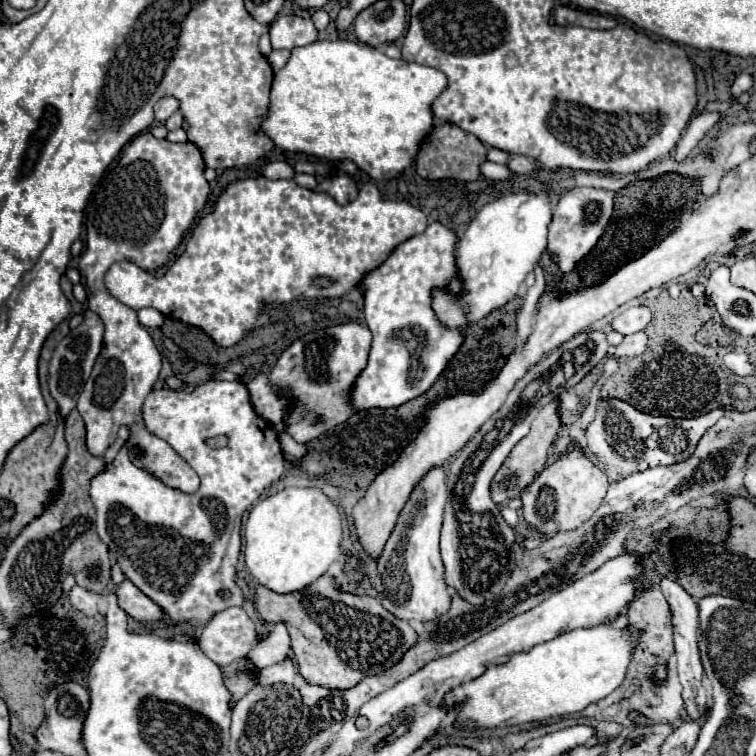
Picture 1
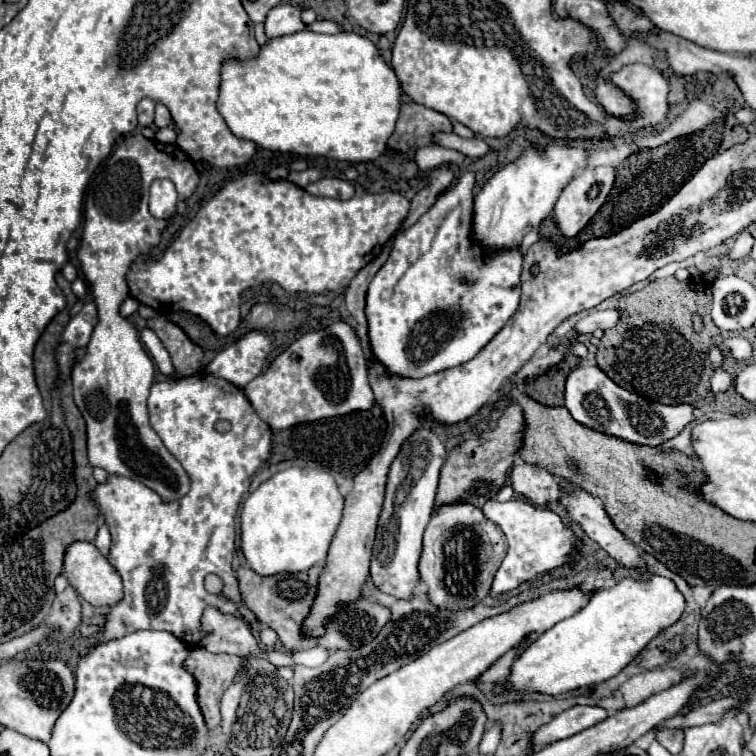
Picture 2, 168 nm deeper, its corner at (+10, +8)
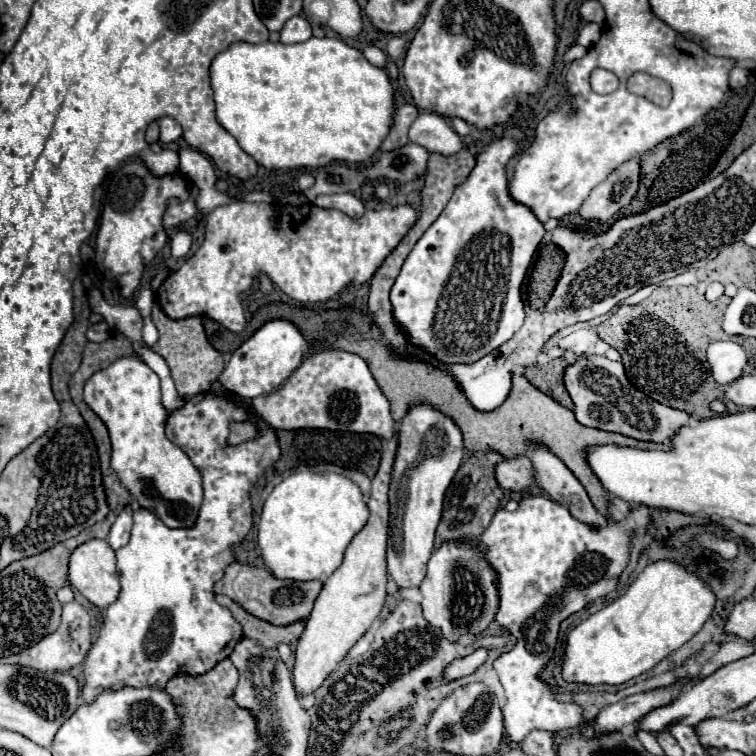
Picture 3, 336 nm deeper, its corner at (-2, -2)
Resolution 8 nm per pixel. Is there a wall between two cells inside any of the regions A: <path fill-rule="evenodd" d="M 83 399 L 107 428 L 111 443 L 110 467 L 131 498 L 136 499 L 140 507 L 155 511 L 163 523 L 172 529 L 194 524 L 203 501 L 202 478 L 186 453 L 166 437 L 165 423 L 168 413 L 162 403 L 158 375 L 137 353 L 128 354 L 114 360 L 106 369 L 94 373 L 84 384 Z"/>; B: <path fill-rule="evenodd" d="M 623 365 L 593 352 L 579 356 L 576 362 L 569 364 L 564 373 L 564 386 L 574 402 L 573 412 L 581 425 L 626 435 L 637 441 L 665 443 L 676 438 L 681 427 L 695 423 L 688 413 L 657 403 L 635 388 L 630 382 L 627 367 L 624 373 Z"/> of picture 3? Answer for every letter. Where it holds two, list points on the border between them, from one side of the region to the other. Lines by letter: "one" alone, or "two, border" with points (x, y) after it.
A: one
B: one

